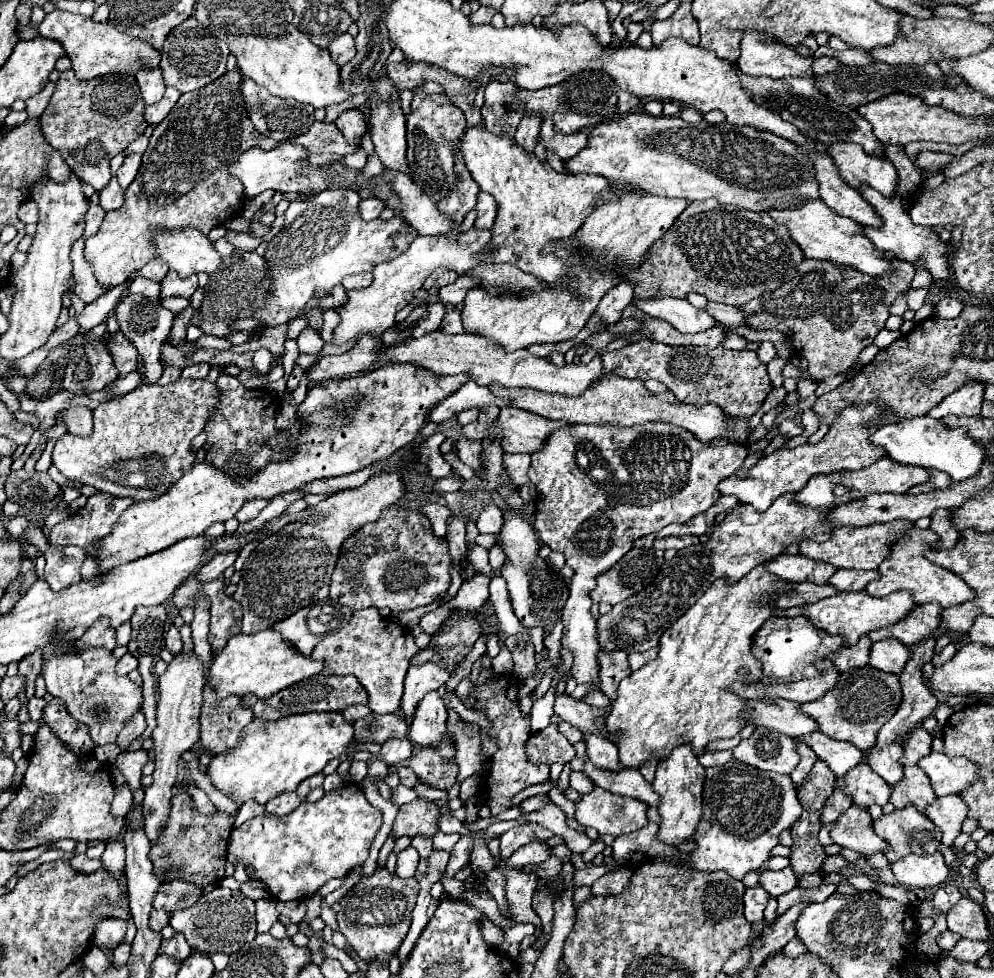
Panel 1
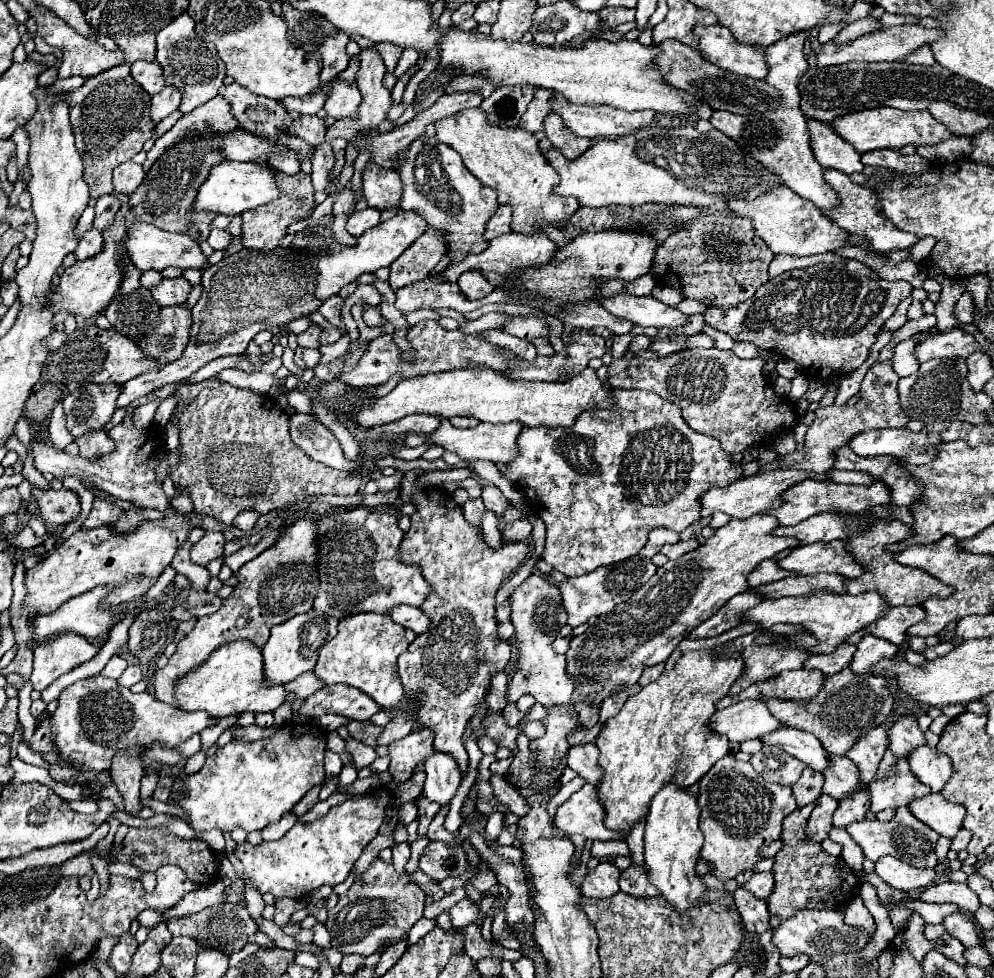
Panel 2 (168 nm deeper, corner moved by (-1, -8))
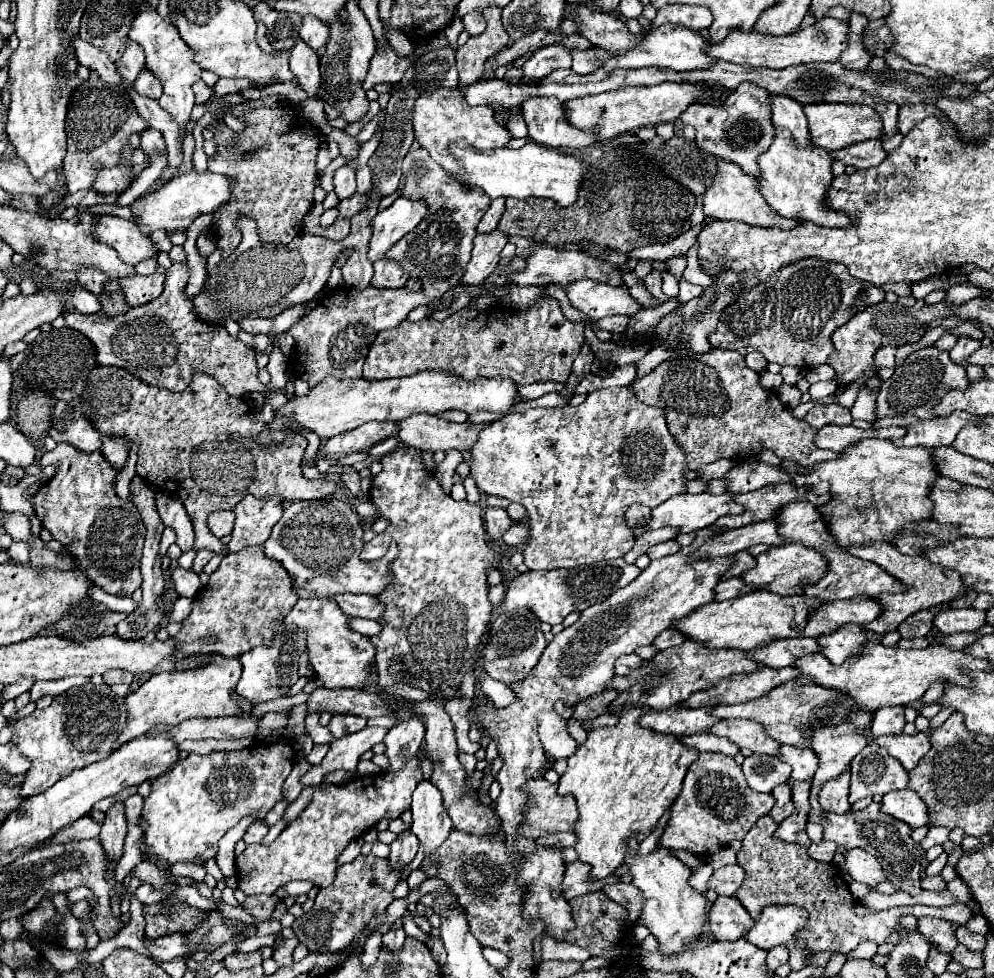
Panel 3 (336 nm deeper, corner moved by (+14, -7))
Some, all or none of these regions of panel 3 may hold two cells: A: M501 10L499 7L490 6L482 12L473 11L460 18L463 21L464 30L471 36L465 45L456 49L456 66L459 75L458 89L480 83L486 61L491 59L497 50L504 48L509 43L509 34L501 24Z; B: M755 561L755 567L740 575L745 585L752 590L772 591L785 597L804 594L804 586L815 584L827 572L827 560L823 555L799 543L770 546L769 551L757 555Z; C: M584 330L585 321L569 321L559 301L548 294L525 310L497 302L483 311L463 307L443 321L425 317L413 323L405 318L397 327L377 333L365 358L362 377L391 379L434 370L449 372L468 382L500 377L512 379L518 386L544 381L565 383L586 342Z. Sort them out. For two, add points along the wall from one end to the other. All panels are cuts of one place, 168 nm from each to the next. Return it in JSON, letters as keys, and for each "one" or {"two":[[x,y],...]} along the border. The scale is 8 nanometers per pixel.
{"A":{"two":[[482,12],[485,28],[479,34],[471,36]]},"B":"one","C":"one"}

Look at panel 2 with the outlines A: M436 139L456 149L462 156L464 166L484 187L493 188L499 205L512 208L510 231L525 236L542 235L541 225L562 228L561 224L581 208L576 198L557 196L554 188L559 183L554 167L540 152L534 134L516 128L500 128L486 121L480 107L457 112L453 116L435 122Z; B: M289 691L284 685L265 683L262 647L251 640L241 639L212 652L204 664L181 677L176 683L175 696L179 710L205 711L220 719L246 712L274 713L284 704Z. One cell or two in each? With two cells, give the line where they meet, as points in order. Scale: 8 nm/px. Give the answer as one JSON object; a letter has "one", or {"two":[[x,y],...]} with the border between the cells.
{"A":"one","B":"one"}

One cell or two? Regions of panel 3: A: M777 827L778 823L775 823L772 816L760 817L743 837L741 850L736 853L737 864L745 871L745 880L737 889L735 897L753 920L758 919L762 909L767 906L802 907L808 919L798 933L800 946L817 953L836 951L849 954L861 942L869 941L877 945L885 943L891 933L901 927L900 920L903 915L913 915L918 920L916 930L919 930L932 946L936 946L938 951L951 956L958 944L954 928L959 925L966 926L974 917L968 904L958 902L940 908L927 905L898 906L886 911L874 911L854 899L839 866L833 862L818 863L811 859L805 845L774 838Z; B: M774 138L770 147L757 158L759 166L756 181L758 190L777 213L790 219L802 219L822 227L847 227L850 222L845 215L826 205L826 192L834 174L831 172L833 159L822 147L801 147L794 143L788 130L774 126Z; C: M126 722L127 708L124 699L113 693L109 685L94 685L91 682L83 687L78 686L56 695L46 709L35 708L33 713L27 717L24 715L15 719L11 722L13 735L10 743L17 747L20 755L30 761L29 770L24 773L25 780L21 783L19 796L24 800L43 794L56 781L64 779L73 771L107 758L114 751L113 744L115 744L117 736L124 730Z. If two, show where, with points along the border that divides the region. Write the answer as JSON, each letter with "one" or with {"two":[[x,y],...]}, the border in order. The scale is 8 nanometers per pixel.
{"A":{"two":[[917,919],[923,916],[940,917],[950,921],[955,926]]},"B":"one","C":"one"}

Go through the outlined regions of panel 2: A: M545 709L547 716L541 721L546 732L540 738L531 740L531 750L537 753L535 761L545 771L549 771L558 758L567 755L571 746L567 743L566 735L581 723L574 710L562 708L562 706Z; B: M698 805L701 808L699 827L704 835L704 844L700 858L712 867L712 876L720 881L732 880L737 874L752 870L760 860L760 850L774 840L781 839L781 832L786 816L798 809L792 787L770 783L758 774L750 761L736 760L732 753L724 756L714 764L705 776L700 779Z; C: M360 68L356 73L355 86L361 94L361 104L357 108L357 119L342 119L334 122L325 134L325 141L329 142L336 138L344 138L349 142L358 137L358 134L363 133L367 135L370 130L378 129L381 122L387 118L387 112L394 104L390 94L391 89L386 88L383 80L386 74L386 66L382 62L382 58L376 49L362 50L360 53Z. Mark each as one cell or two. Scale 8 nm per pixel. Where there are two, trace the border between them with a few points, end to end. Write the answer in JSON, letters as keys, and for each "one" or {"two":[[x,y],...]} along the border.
{"A":"one","B":"one","C":"one"}

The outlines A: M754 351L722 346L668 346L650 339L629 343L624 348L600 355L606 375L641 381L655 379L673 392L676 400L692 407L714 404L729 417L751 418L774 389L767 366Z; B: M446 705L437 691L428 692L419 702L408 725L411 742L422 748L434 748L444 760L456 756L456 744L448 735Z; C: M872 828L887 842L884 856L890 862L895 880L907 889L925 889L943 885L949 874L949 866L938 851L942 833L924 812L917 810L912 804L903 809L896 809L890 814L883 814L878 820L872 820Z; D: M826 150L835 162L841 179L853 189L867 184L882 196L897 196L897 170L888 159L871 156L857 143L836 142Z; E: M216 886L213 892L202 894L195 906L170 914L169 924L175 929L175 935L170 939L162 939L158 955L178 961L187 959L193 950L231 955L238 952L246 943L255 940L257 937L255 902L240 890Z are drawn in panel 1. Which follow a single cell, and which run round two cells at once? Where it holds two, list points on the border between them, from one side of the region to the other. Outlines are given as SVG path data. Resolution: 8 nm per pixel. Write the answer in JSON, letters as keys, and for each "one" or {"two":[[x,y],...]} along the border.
{"A":"one","B":"one","C":{"two":[[937,851],[932,854],[908,853],[890,863]]},"D":"one","E":{"two":[[175,933],[178,931],[193,949]]}}

